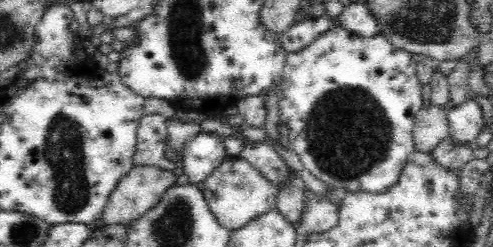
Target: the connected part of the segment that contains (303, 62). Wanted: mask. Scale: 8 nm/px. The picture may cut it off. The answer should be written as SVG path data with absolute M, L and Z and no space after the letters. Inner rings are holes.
M340 26L330 28L326 33L318 36L313 43L295 53L286 55L286 65L282 74L282 83L277 91L277 105L280 111L281 123L287 125L291 130L289 140L295 148L295 153L300 157L303 167L313 174L317 179L335 188L337 192L347 191L367 192L370 194L380 194L392 185L395 185L402 174L409 154L414 152L413 129L414 121L423 106L421 88L423 84L419 82L416 71L416 62L412 55L405 51L396 49L389 41L377 35L376 37L358 37Z

